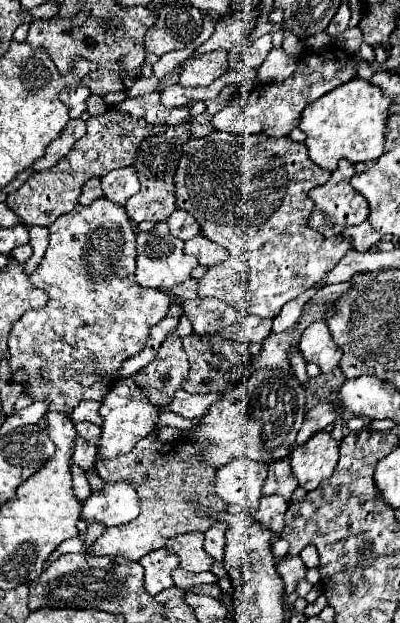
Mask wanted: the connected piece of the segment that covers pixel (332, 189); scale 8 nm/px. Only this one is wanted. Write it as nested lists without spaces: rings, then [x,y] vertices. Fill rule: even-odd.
[[[342,160],[338,164],[338,168],[332,172],[330,180],[322,186],[316,186],[310,190],[310,198],[314,200],[314,210],[312,210],[312,216],[310,216],[310,226],[314,230],[318,230],[322,236],[330,238],[330,236],[338,236],[344,228],[348,226],[358,226],[362,224],[366,218],[368,218],[368,202],[366,198],[356,192],[352,186],[350,186],[350,178],[356,174],[354,170],[354,164],[352,162],[346,162]]]

